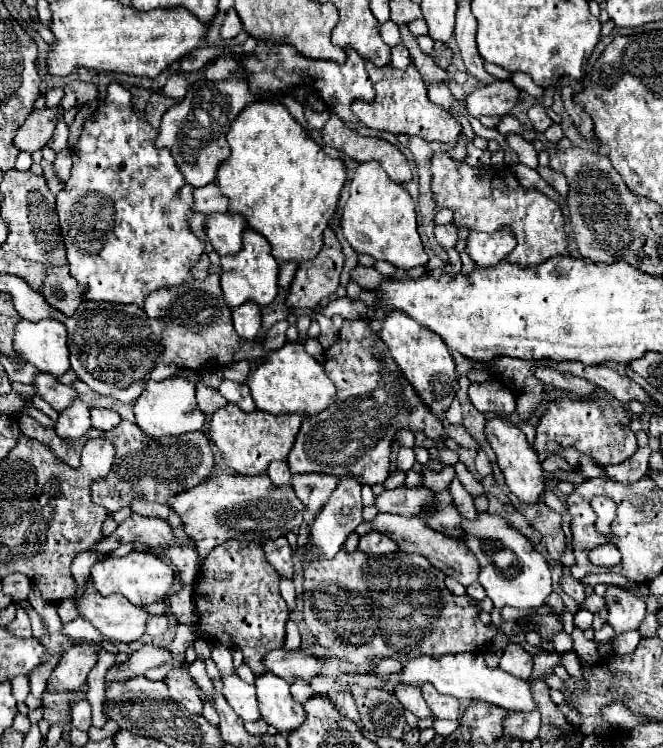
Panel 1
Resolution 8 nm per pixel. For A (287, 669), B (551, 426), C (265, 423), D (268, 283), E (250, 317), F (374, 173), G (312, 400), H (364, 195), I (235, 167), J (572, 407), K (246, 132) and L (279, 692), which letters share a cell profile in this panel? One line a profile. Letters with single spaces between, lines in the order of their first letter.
A
B J
C
D
E
F H
G
I K
L

